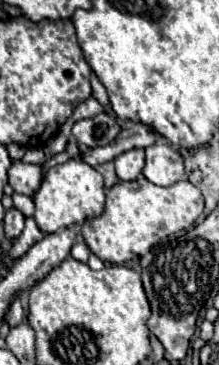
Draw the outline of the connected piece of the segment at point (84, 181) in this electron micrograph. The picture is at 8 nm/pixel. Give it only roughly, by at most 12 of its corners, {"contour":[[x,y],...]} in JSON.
{"contour":[[72,158],[34,196],[46,234],[104,210],[104,176]]}

